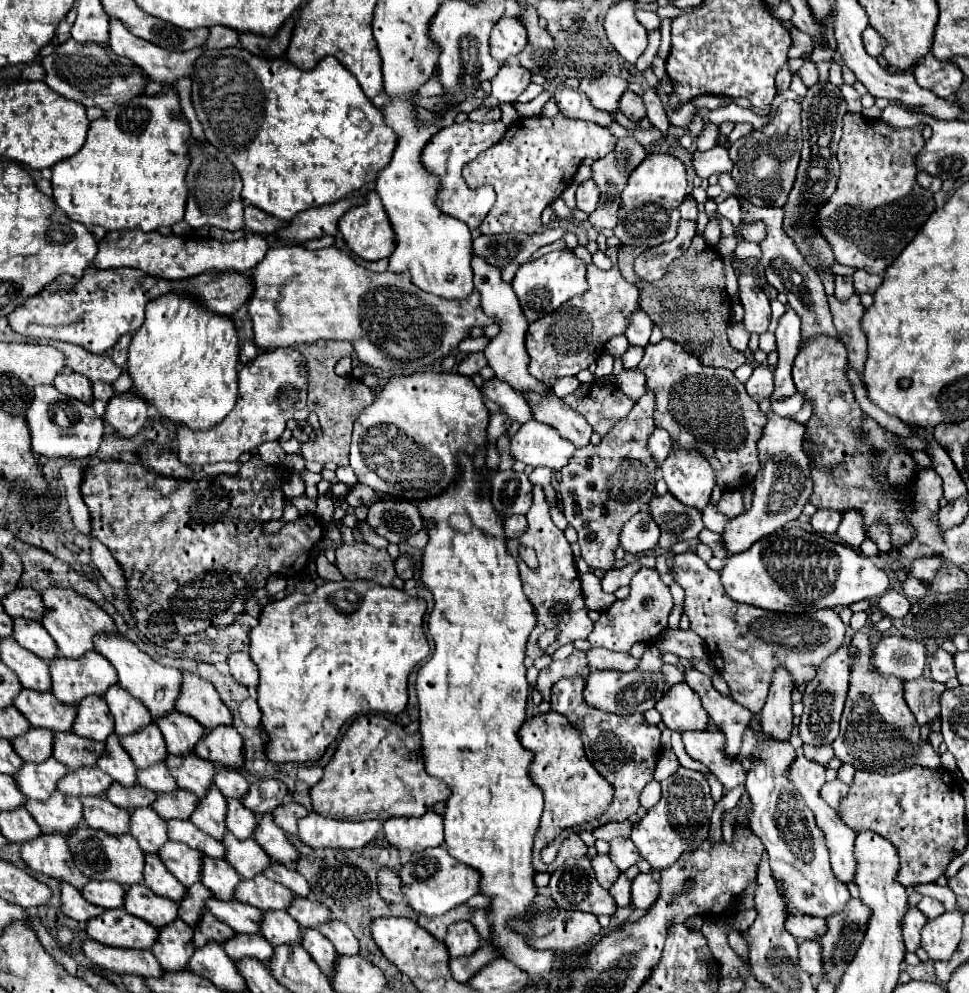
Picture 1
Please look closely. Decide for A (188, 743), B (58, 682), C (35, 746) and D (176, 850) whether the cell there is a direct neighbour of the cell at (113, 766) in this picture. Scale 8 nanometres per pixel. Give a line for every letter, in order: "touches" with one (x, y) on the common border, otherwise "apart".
A: apart
B: apart
C: apart
D: apart

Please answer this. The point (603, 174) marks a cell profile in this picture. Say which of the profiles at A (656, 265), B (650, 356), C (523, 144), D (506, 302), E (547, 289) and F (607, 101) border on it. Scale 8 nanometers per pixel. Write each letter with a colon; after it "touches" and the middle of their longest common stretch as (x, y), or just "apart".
A: apart
B: apart
C: touches (608, 152)
D: apart
E: apart
F: apart

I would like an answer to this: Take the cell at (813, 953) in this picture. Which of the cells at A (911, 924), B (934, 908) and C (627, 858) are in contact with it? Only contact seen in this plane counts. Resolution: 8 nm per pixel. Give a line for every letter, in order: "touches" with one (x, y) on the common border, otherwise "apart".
A: apart
B: apart
C: apart

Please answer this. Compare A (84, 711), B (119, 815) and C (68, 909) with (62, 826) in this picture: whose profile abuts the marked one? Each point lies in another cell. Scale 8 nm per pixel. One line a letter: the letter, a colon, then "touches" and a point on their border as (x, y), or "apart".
A: apart
B: touches (82, 809)
C: apart

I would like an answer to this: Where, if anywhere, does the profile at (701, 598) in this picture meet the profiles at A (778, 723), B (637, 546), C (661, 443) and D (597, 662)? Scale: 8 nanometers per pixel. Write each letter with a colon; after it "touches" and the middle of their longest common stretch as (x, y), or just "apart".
A: touches (771, 681)
B: apart
C: apart
D: apart

